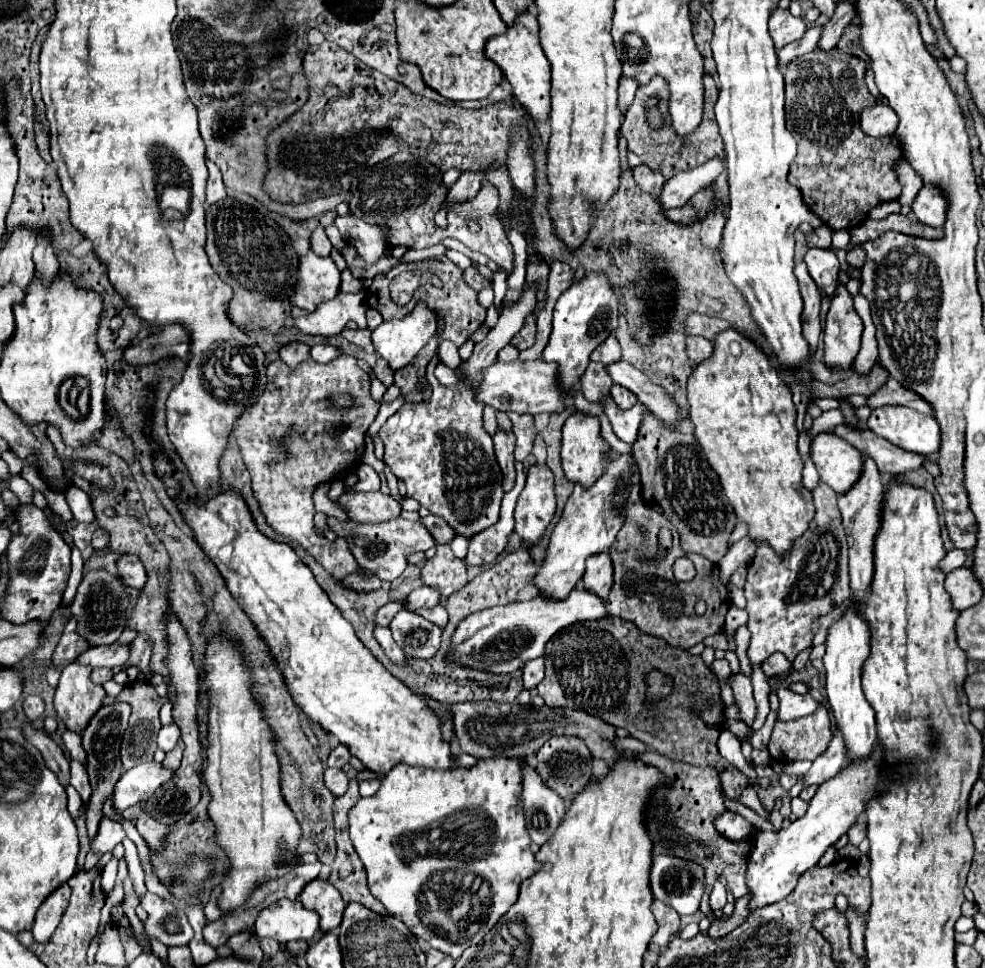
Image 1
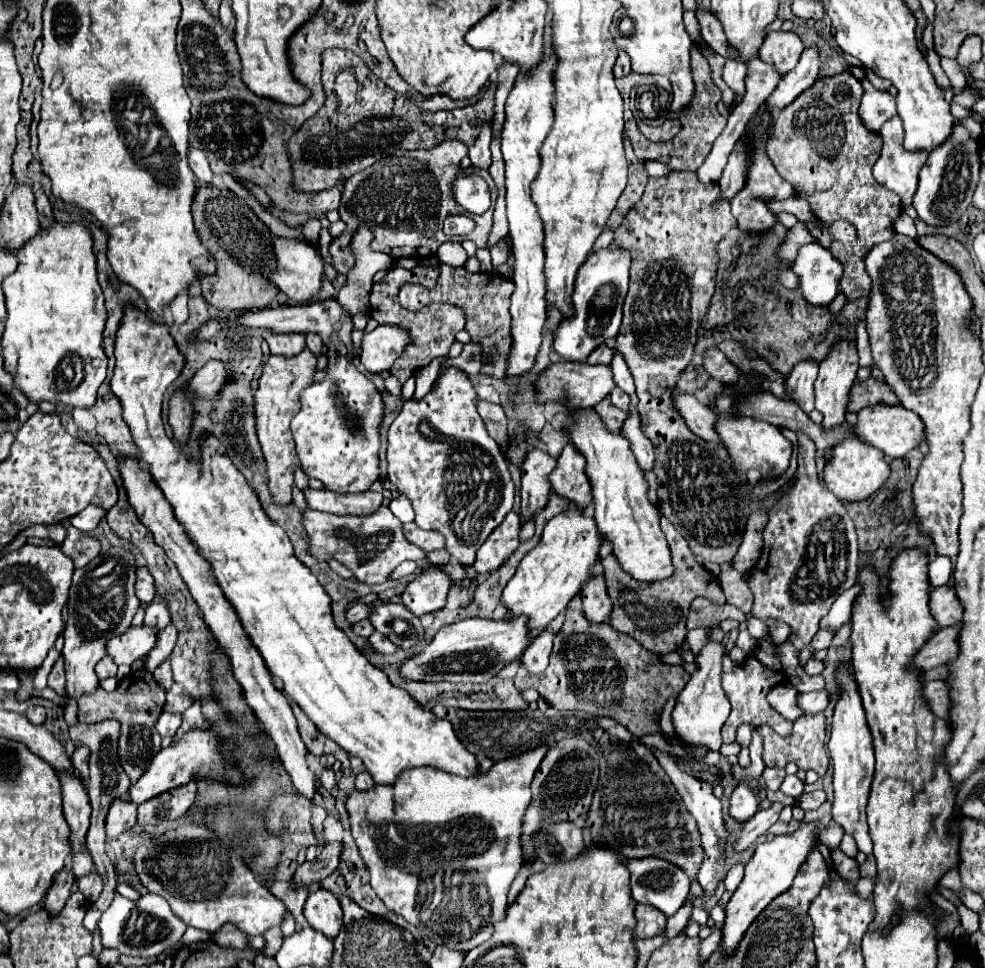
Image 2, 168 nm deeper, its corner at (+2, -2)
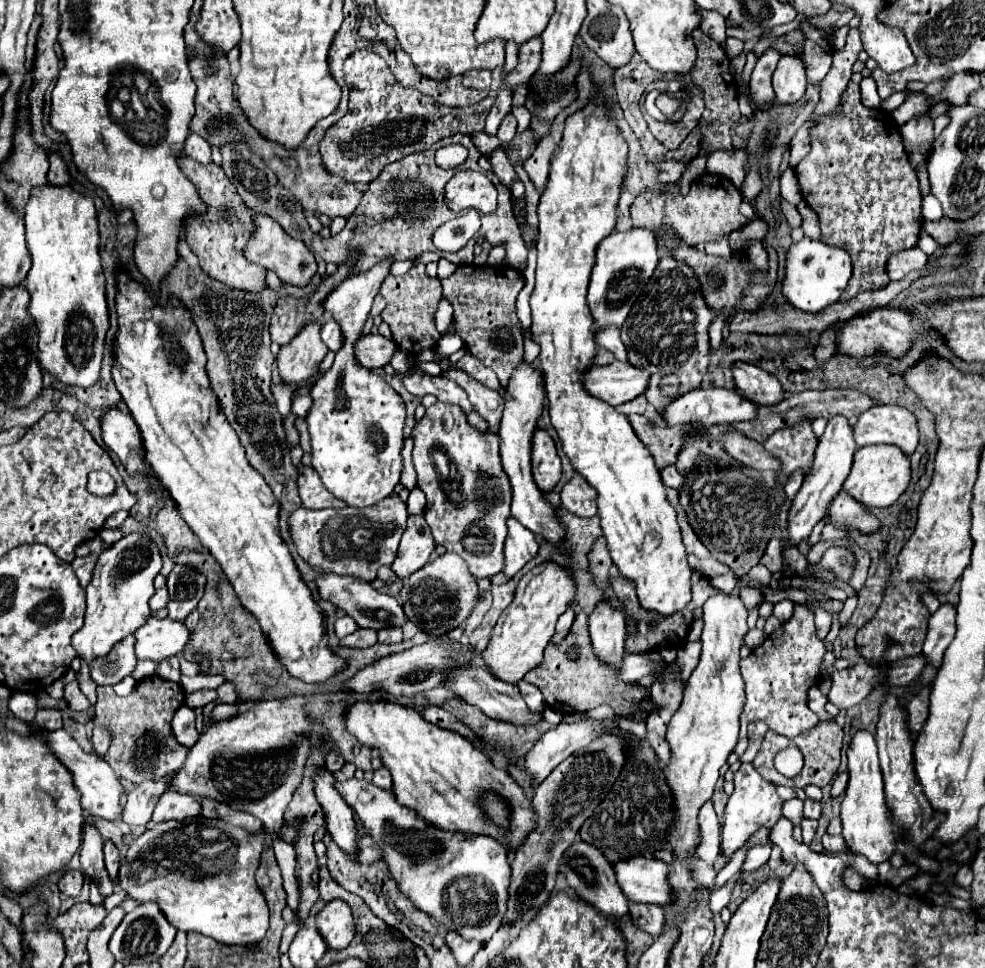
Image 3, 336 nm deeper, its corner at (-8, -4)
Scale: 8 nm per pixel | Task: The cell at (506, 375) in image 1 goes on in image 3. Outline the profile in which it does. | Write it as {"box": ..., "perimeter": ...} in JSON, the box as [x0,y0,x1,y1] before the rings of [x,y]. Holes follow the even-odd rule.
{"box":[582,362,648,406],"perimeter":[[[612,362],[608,366],[590,366],[582,374],[584,390],[590,396],[608,402],[610,406],[634,400],[646,390],[646,384],[648,384],[646,372],[626,362]]]}

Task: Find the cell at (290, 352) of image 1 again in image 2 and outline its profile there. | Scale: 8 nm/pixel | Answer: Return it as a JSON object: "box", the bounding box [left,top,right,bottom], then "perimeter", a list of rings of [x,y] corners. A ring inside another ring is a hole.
{"box":[262,330,306,356],"perimeter":[[[262,330],[264,340],[268,342],[272,354],[282,354],[282,356],[294,356],[306,346],[306,334],[304,332],[288,332],[288,334],[278,334],[270,330]]]}

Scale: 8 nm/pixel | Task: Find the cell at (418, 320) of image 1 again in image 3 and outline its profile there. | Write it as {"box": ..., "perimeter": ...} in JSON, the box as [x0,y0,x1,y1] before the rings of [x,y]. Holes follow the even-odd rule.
{"box":[356,334,396,370],"perimeter":[[[380,334],[362,336],[362,340],[356,344],[358,362],[370,370],[384,368],[386,364],[390,364],[394,352],[396,352],[396,344]]]}

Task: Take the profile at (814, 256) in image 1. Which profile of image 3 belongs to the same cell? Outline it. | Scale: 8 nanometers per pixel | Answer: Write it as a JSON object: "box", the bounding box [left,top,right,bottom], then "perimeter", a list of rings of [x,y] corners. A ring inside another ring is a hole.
{"box":[784,238,852,312],"perimeter":[[[804,238],[798,244],[792,244],[786,256],[786,278],[784,278],[784,296],[786,300],[802,312],[818,312],[840,300],[848,280],[852,276],[850,256],[842,248],[826,246],[820,240]]]}

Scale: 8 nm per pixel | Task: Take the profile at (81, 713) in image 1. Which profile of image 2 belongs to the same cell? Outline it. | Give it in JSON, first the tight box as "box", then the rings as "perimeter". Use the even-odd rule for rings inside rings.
{"box":[64,546,140,698],"perimeter":[[[112,546],[106,554],[96,556],[84,568],[74,570],[68,600],[68,622],[64,630],[64,666],[66,666],[66,698],[80,698],[98,688],[94,666],[106,654],[108,638],[130,628],[140,600],[134,594],[136,558],[126,546]]]}

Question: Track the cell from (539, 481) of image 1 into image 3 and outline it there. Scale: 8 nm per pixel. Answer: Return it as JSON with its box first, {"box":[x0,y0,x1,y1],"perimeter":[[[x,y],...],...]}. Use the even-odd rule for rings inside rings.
{"box":[532,430,562,492],"perimeter":[[[536,430],[532,440],[532,474],[542,492],[554,490],[562,478],[562,462],[556,452],[554,440],[544,430]]]}

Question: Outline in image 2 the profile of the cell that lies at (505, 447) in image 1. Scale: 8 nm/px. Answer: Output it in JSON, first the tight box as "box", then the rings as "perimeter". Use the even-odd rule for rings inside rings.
{"box":[478,400,508,450],"perimeter":[[[478,400],[478,414],[482,416],[488,434],[500,444],[502,450],[508,448],[508,418],[500,404]]]}

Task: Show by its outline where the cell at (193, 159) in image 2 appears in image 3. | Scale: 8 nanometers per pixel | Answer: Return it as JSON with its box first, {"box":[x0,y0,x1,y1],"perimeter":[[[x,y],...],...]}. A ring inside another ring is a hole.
{"box":[184,132,212,164],"perimeter":[[[190,132],[190,136],[186,138],[184,144],[184,154],[200,164],[210,164],[212,162],[212,150],[210,144],[206,144],[206,140],[202,140],[202,136]]]}

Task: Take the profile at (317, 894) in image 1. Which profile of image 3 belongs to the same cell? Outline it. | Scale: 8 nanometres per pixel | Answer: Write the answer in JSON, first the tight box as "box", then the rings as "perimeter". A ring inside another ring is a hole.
{"box":[316,900,356,948],"perimeter":[[[344,900],[326,902],[324,908],[316,914],[318,932],[330,944],[330,948],[346,948],[356,932],[350,906]]]}

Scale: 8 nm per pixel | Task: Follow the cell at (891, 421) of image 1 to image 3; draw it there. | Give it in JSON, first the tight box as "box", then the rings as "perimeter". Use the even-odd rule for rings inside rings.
{"box":[854,404,918,456],"perimeter":[[[876,404],[854,424],[854,440],[860,448],[870,444],[894,444],[910,456],[918,446],[916,416],[902,406]]]}

